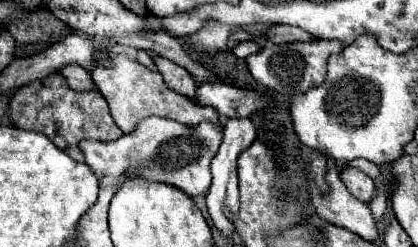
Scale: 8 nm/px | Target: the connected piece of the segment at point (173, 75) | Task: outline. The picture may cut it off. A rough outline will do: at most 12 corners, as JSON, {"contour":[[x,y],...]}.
{"contour":[[155,59],[169,89],[195,99],[197,81],[187,69]]}

